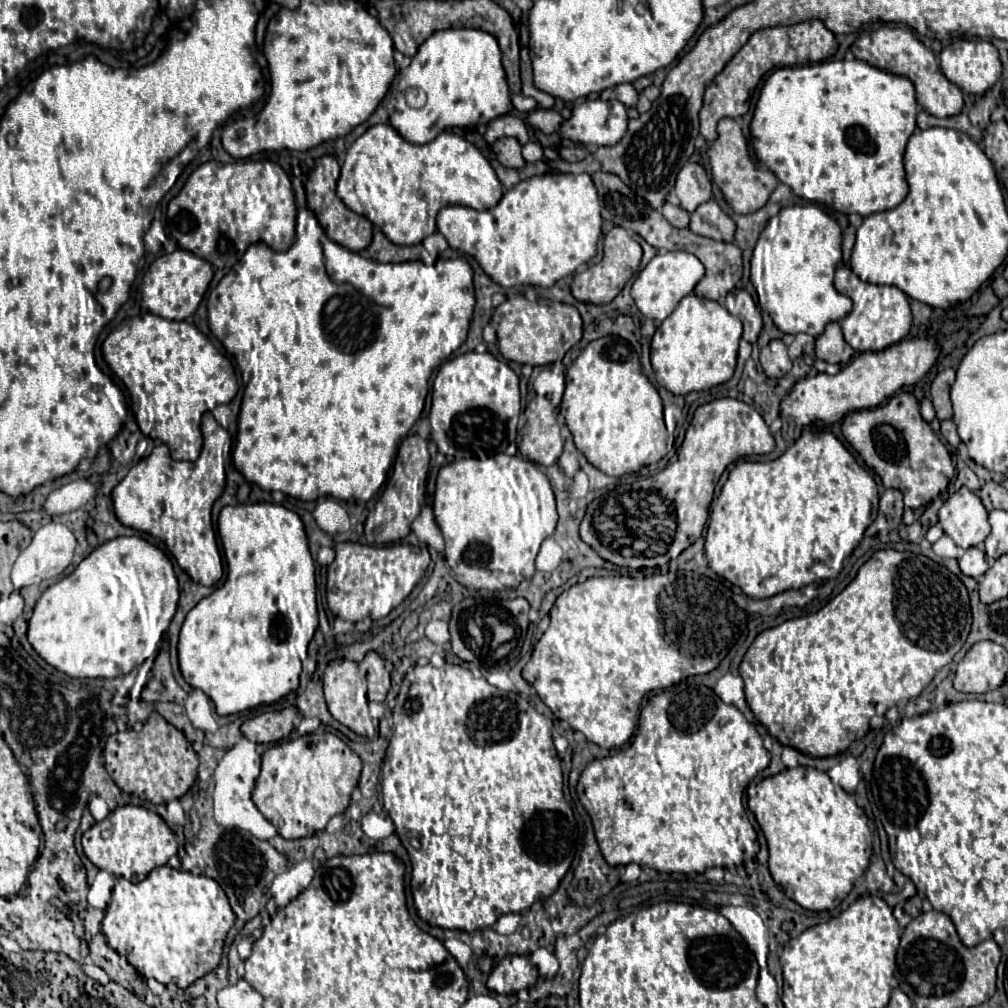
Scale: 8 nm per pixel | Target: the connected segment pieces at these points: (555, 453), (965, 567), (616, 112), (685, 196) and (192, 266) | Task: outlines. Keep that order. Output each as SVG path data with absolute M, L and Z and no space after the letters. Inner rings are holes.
M533 397L527 403L524 414L527 423L521 435L519 453L539 465L557 463L563 451L563 439L551 403L543 397Z
M983 547L967 549L967 551L965 551L965 555L959 559L959 567L961 567L963 575L973 577L973 579L979 579L979 577L989 569Z
M583 101L561 125L561 137L583 145L615 145L627 131L627 111L619 101Z
M687 163L679 171L677 183L675 183L675 193L681 201L681 207L689 213L693 213L701 203L709 201L713 197L713 185L707 175L707 171L699 163ZM689 173L689 181L687 181Z
M177 249L169 255L161 255L149 265L147 273L143 275L141 285L142 309L145 312L153 313L153 315L165 317L165 319L183 321L197 311L197 307L199 307L199 303L209 287L211 277L213 277L211 265L201 257L187 253L185 249Z

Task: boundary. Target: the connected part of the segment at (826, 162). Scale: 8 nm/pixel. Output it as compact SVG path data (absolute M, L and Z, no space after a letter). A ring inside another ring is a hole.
M828 59L803 67L781 67L773 71L757 101L751 137L753 149L781 183L789 185L795 195L833 207L839 213L871 215L893 209L907 197L907 179L903 155L917 123L917 99L913 83L889 71L869 65L867 61Z

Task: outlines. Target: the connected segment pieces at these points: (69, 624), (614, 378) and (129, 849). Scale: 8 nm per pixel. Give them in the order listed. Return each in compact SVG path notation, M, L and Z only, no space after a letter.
M115 537L87 555L71 575L43 591L35 605L33 617L29 619L27 637L31 647L49 665L69 677L113 679L127 675L147 657L158 652L161 637L177 611L177 601L179 583L169 557L143 537Z
M609 335L591 341L567 369L565 379L567 387L561 401L561 415L565 417L565 425L575 439L575 447L605 475L621 477L639 471L645 465L661 461L673 447L674 437L668 434L664 423L661 397L649 379L641 373L639 355L625 339Z
M137 805L117 807L103 821L91 825L83 833L81 845L95 867L133 883L143 881L155 867L165 865L171 855L177 855L177 841L167 823L157 813Z

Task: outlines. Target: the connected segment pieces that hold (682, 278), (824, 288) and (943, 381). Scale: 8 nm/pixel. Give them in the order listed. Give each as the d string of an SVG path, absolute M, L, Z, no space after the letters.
M687 251L657 253L649 261L649 265L645 269L641 269L641 273L637 275L637 279L631 287L631 297L635 299L635 305L639 307L639 311L645 317L663 321L675 311L675 307L679 305L679 301L683 297L693 293L695 285L703 279L703 273L705 273L705 267L693 253L687 253Z
M789 205L783 207L775 219L761 231L751 257L751 283L758 296L761 311L769 313L777 329L783 333L809 333L819 337L829 321L841 321L851 311L851 299L837 293L833 275L842 262L842 230L833 217L817 205Z
M945 369L941 371L931 385L931 399L933 399L933 407L937 411L937 419L951 419L953 409L951 409L951 401L949 401L949 391L951 385L955 381L955 371L953 369Z

